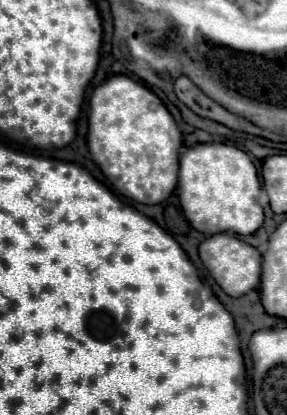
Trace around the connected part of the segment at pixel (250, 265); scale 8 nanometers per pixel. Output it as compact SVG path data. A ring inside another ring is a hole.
M216 233L208 239L204 239L198 247L200 259L204 263L204 267L210 271L210 275L214 277L214 281L222 287L224 293L228 293L230 297L242 297L248 291L256 289L260 283L260 253L258 249L254 249L252 245L236 239L234 235L228 233Z

